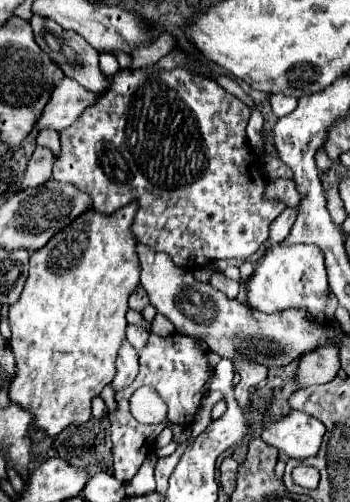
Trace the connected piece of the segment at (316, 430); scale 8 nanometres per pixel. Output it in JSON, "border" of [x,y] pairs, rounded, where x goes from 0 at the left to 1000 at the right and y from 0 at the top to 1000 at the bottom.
{"border":[[[829,817],[794,841],[754,849],[743,873],[823,912],[880,912],[909,900],[920,865],[926,849],[914,837],[857,817]]]}

